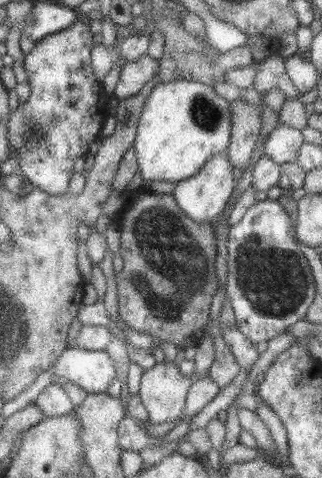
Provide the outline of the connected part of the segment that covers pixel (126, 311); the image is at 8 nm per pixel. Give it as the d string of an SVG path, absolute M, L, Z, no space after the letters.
M145 187L139 198L126 210L128 212L124 214L124 218L117 220L121 231L120 252L124 259L124 268L115 273L118 317L123 324L136 332L176 344L181 353L187 338L192 336L195 330L204 329L209 322L210 304L218 288L214 229L211 223L203 225L186 216L172 195L160 196L148 187Z

